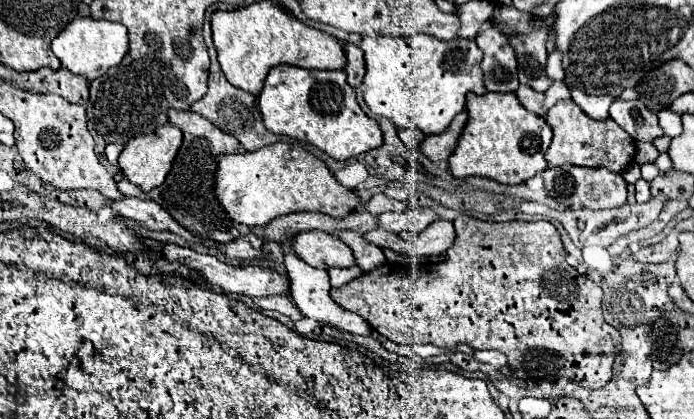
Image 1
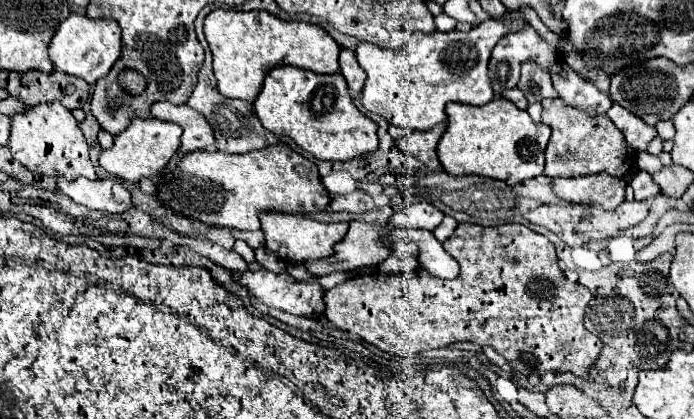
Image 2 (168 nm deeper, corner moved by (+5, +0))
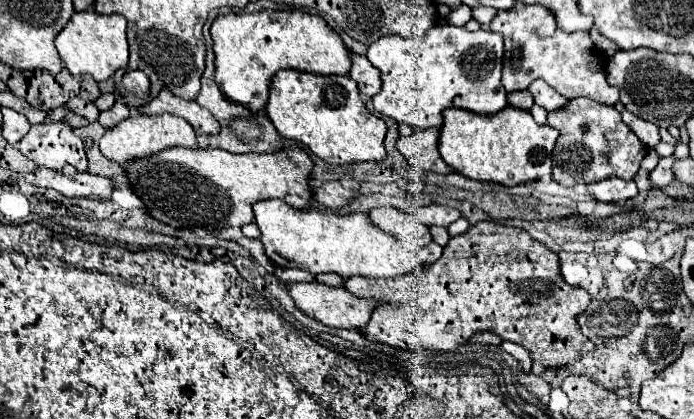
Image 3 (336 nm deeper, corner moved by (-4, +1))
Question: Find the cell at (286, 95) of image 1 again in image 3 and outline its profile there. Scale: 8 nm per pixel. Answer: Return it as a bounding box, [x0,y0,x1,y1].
[267,70,385,164]

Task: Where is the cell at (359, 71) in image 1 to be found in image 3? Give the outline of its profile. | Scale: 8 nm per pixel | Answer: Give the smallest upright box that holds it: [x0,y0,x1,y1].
[349,54,381,96]

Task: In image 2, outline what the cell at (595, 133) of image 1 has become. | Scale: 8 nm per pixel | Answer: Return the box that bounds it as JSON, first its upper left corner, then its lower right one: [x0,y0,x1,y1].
[542,99,636,177]

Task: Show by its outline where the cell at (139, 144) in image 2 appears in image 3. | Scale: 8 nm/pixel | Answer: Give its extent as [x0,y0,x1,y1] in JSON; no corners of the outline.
[99,114,197,164]

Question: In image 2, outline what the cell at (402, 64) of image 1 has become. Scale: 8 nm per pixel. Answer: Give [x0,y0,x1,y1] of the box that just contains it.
[356,13,526,131]

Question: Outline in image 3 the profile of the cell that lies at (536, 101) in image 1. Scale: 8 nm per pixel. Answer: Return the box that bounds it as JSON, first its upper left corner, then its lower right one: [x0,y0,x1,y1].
[507,90,533,110]

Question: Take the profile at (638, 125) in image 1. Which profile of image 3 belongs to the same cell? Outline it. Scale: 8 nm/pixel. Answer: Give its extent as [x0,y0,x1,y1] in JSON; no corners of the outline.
[621,110,661,148]

